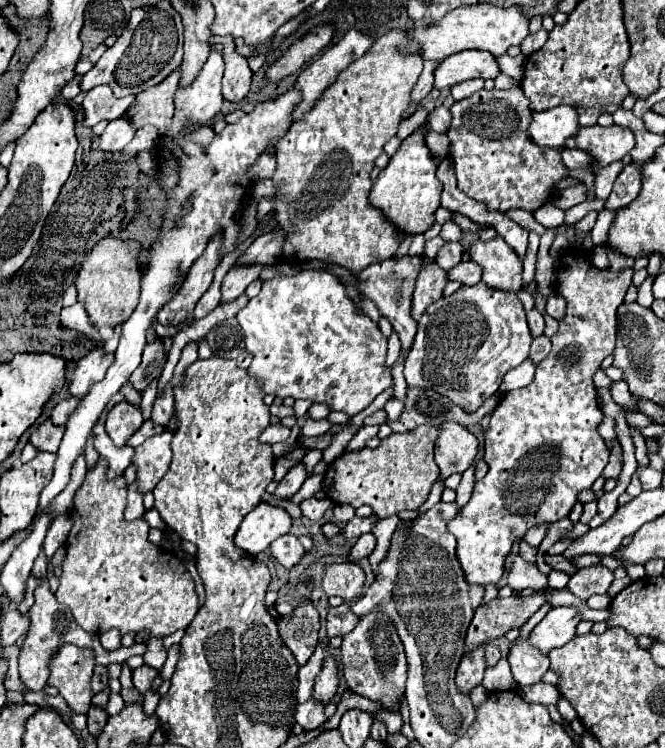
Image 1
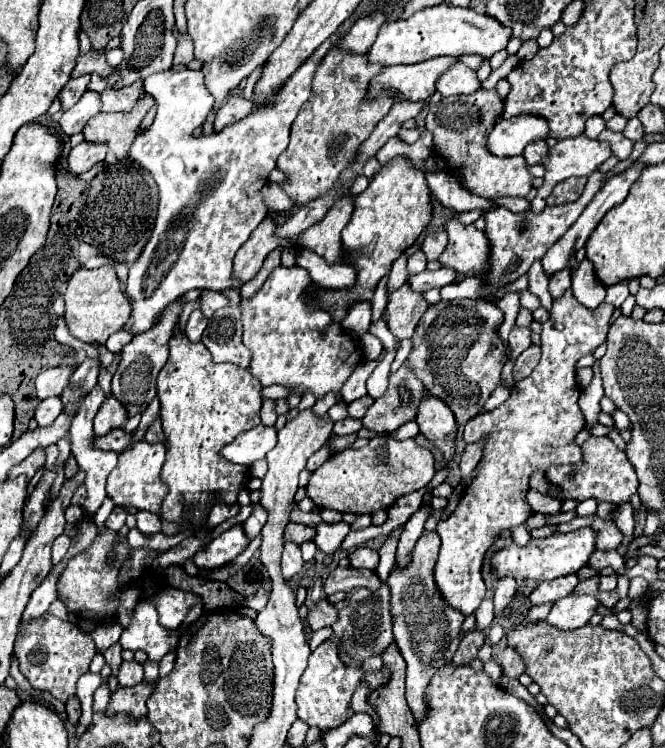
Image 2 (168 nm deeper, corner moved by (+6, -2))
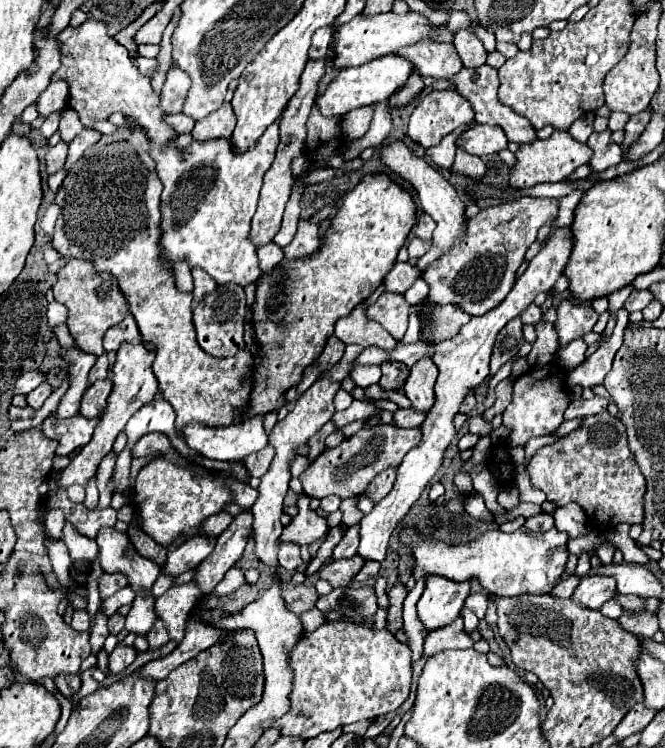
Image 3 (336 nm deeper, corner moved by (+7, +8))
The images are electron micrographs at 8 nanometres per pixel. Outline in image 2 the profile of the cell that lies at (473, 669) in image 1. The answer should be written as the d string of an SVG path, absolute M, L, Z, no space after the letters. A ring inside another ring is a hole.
M475 630L475 632L469 632L461 642L459 642L459 648L451 660L451 664L455 666L463 666L463 664L471 664L475 658L477 658L477 652L481 650L481 646L485 644L485 634Z

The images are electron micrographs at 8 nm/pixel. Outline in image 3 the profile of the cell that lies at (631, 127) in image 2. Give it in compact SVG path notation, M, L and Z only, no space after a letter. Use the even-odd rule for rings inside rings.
M612 112L610 118L608 118L608 128L614 132L614 130L622 130L628 122L628 114L622 114L622 112Z

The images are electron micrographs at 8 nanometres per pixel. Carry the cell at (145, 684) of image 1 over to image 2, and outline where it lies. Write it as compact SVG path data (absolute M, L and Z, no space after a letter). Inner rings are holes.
M123 662L119 670L121 686L135 686L143 680L143 666L139 662Z

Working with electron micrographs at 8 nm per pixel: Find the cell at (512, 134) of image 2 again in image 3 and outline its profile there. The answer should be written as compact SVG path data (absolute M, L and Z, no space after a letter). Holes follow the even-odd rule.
M474 126L470 130L464 130L456 138L456 148L462 148L464 152L472 156L486 156L500 152L508 146L508 138L500 126Z

